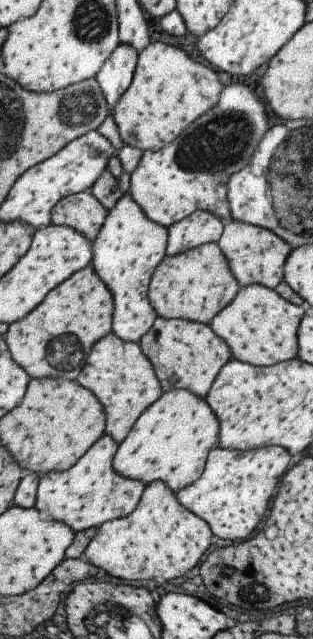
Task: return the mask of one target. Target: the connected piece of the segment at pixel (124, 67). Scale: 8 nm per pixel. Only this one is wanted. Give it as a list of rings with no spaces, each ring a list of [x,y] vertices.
[[[120,43],[96,73],[95,79],[102,89],[110,114],[118,99],[129,89],[138,57],[139,52],[134,47]]]

